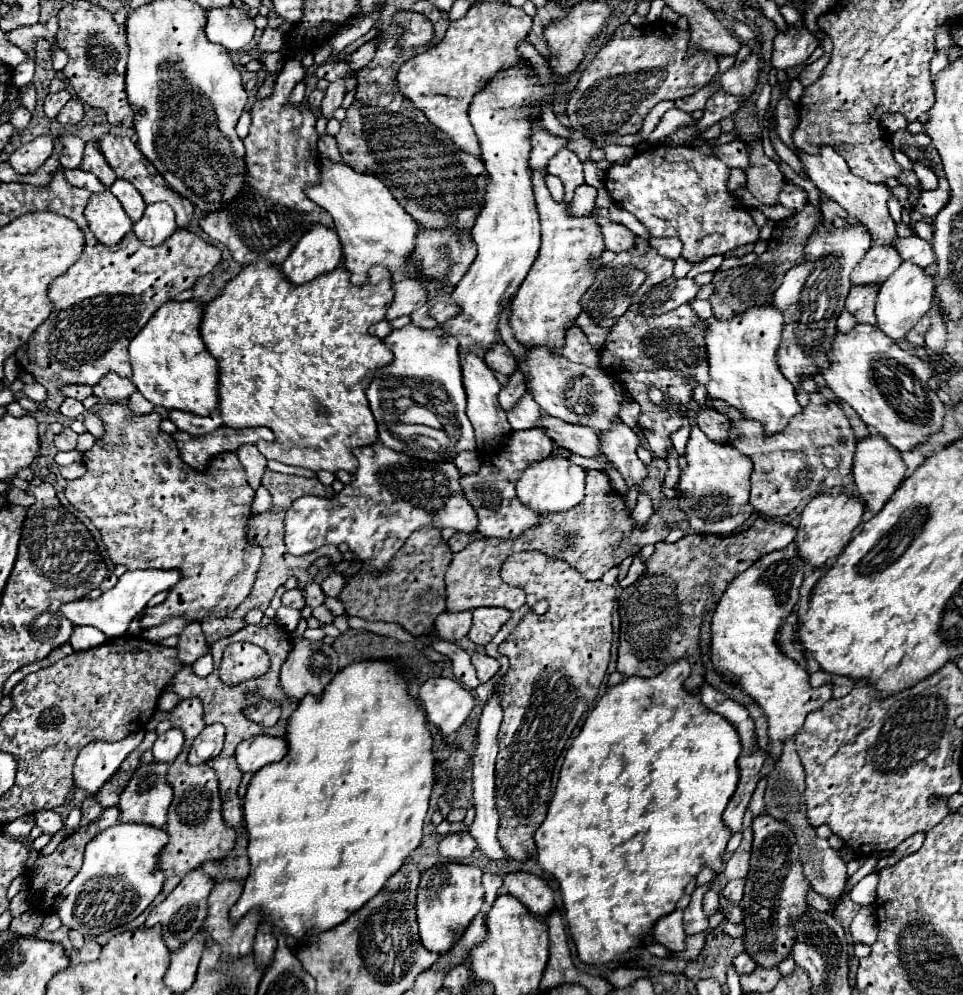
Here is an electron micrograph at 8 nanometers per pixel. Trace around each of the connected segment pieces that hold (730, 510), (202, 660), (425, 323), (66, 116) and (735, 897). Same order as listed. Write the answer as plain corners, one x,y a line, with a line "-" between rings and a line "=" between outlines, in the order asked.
692,424
686,456
688,468
680,474
676,488
682,494
678,496
678,506
686,512
690,526
700,534
716,536
730,536
738,532
752,516
752,506
748,502
752,460
732,446
718,446
712,440
706,440
696,424
=
210,652
196,660
192,665
194,673
200,677
208,676
214,669
213,657
=
428,304
422,306
422,308
418,308
418,312
414,312
414,314
410,316
410,318
412,318
412,324
416,324
416,326
420,326
420,328
426,328
426,330
428,330
428,328
436,328
438,322
428,316
428,310
430,310
=
72,98
72,100
66,102
66,106
62,108
62,112
56,116
56,120
62,122
62,124
78,124
82,120
82,116
84,116
82,102
76,100
76,98
=
730,880
722,888
722,894
732,902
738,902
742,898
742,892
744,892
744,880

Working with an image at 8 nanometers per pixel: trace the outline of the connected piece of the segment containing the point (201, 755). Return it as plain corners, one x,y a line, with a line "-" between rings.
210,724
204,728
202,734
196,736
190,752
188,752
188,764
202,764
212,760
220,754
224,746
224,728
222,724

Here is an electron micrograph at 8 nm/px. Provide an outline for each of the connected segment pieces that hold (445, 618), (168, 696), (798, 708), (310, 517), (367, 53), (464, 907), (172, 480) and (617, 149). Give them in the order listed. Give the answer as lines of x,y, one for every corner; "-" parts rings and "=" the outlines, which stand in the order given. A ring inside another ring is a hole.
470,610
460,612
460,614
442,612
434,622
434,634
442,640
456,642
468,634
470,626
472,626
472,612
=
166,690
164,694
162,694
162,698
160,698
160,702
158,702
158,708
162,710
162,712
170,712
176,704
180,702
180,696
176,694
176,692
170,692
170,690
=
794,542
784,550
762,556
734,578
712,614
710,660
714,672
736,680
736,688
748,694
764,712
768,720
768,756
772,760
778,760
784,742
802,730
806,714
822,708
832,698
832,684
814,688
808,672
788,658
776,642
782,622
798,602
798,588
804,578
802,568
=
382,442
354,448
354,454
360,466
352,484
330,500
302,496
292,504
286,514
286,546
290,554
302,556
322,544
346,542
358,560
382,572
390,568
390,560
408,536
422,526
452,528
460,534
476,532
478,516
462,492
460,470
452,462
432,464
402,456
=
368,42
364,46
360,46
352,56
350,56
350,72
354,74
358,68
364,68
372,56
374,56
374,48
376,48
376,42
=
446,862
422,872
416,896
416,918
422,946
428,952
446,954
462,938
466,926
472,922
472,918
480,912
484,904
484,890
480,878
482,878
480,868
454,862
=
104,404
96,416
104,422
104,436
84,452
82,462
86,474
70,480
66,486
68,502
86,514
102,532
102,542
114,564
134,568
178,568
182,572
179,583
173,586
164,602
154,606
148,616
184,616
186,622
202,620
208,614
226,616
248,594
254,584
262,560
262,548
248,540
248,522
252,514
254,488
246,484
246,472
238,462
236,452
222,452
210,460
206,470
198,472
184,464
172,434
160,430
160,414
136,414
128,404
=
612,144
612,146
606,146
604,152
606,152
606,158
608,158
610,164
614,164
614,162
624,164
624,162
628,162
628,160
636,154
636,148
632,148
632,146
616,146
616,144

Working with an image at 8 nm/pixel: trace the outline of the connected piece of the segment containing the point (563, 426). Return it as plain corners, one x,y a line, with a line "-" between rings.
542,414
538,418
538,426
544,428
544,432
562,448
582,454
586,458
602,458
600,452
600,438
598,432
586,426
576,426
576,424
566,424
564,420
552,418

